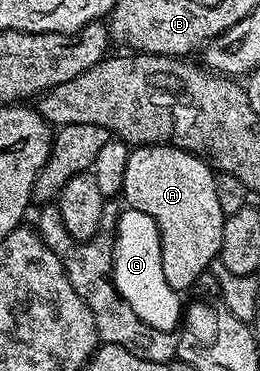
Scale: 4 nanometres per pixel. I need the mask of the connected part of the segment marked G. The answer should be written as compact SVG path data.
M127 207L124 210L116 224L116 236L114 240L112 239L113 270L110 278L114 282L114 288L133 313L146 325L150 325L153 329L158 329L161 332L175 331L181 323L184 306L180 304L181 295L174 288L168 286L168 282L164 278L159 228L156 226L155 219L144 211L132 207Z

